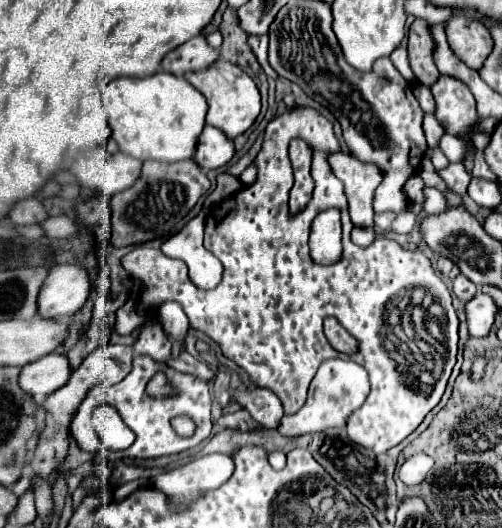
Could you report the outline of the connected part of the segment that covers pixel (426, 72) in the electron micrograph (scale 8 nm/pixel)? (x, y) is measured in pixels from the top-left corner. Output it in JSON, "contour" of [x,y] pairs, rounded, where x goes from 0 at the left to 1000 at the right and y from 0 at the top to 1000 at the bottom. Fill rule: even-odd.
{"contour":[[[829,34],[813,64],[813,114],[829,152],[841,163],[861,163],[876,144],[873,129],[865,125],[861,102],[865,102],[865,76],[857,68],[853,42]]]}

